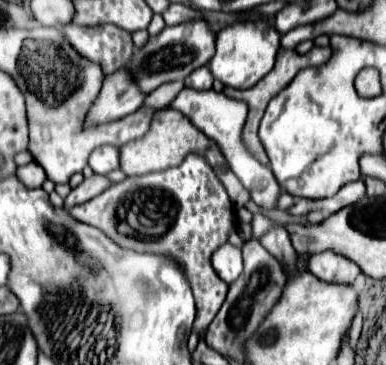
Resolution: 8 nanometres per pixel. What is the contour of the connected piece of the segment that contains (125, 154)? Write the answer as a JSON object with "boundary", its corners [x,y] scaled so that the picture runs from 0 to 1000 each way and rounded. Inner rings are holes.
{"boundary":[[[427,296],[417,307],[402,307],[376,373],[350,378],[308,405],[308,460],[329,482],[360,482],[464,455],[490,422],[526,427],[547,449],[547,460],[583,449],[583,433],[552,384],[541,384],[516,351],[505,351],[474,312],[448,296]]]}

